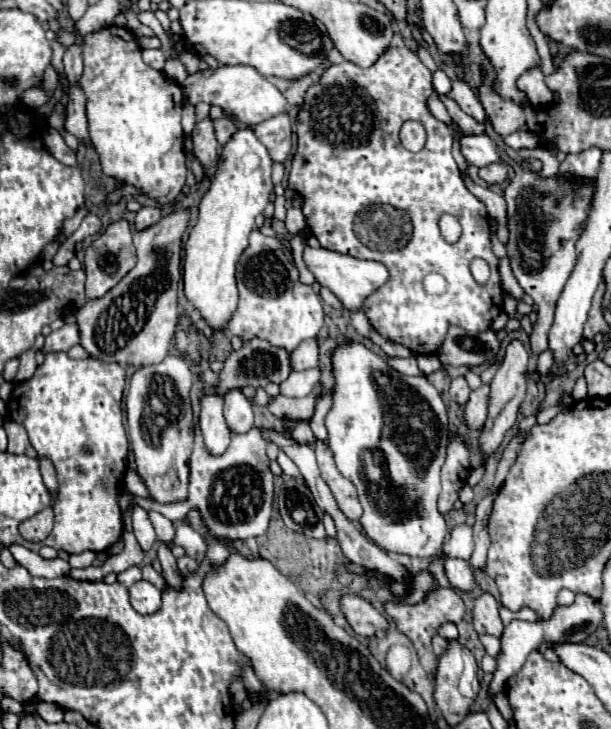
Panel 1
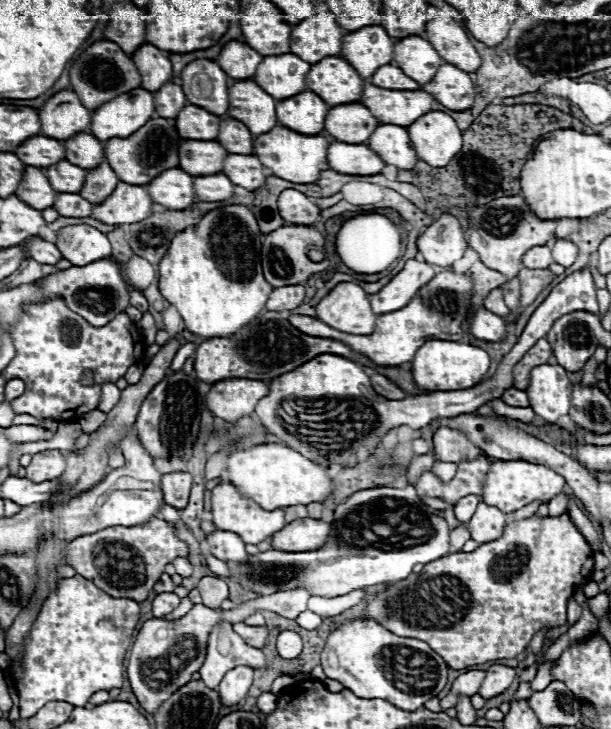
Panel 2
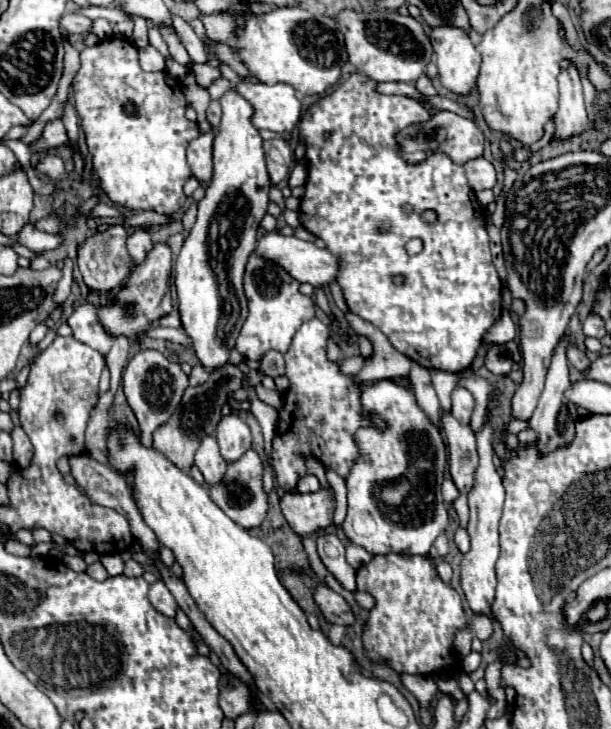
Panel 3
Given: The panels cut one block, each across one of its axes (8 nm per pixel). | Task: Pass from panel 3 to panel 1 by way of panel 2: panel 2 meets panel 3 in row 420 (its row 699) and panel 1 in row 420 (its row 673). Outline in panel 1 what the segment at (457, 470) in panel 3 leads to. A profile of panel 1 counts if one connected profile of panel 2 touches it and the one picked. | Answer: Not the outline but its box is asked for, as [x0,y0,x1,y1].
[464,384,490,428]

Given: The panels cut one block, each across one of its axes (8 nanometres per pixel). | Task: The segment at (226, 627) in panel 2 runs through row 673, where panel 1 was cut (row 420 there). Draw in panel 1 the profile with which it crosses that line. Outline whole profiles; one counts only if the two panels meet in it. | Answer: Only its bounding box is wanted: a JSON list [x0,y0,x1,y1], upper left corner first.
[200,394,230,454]

